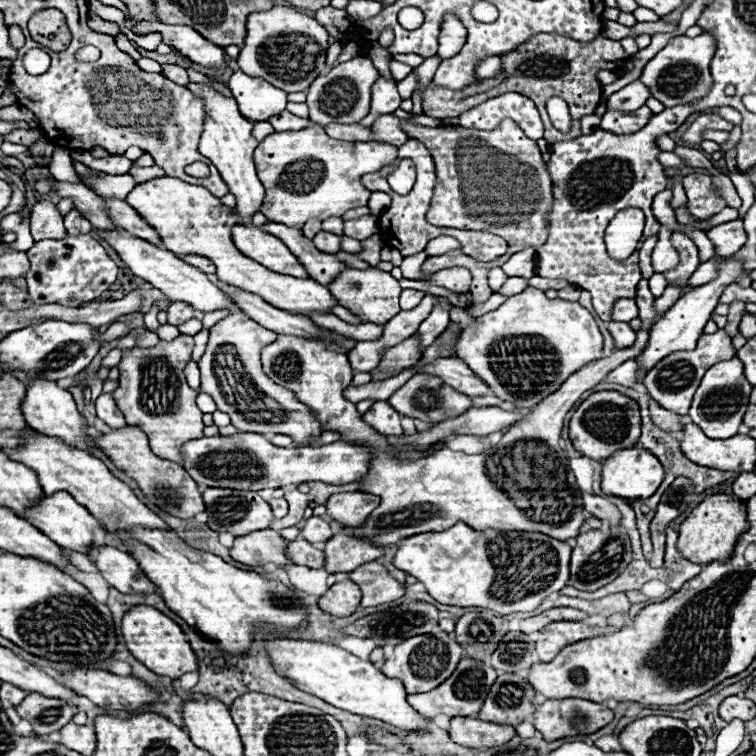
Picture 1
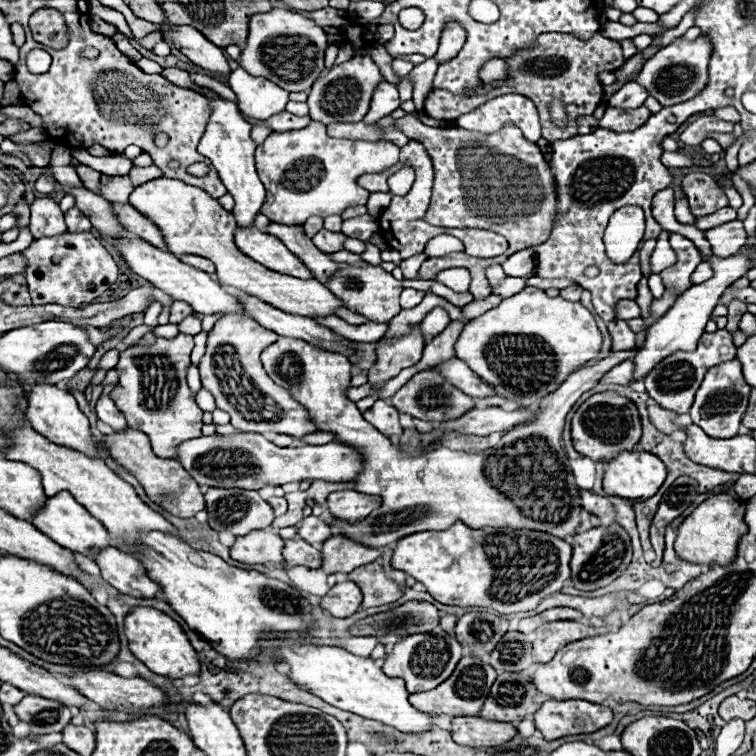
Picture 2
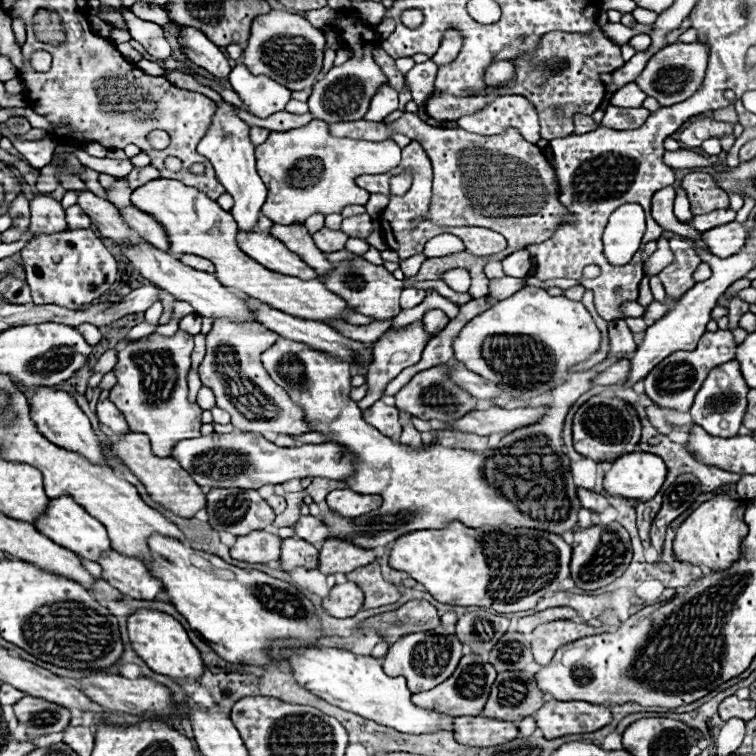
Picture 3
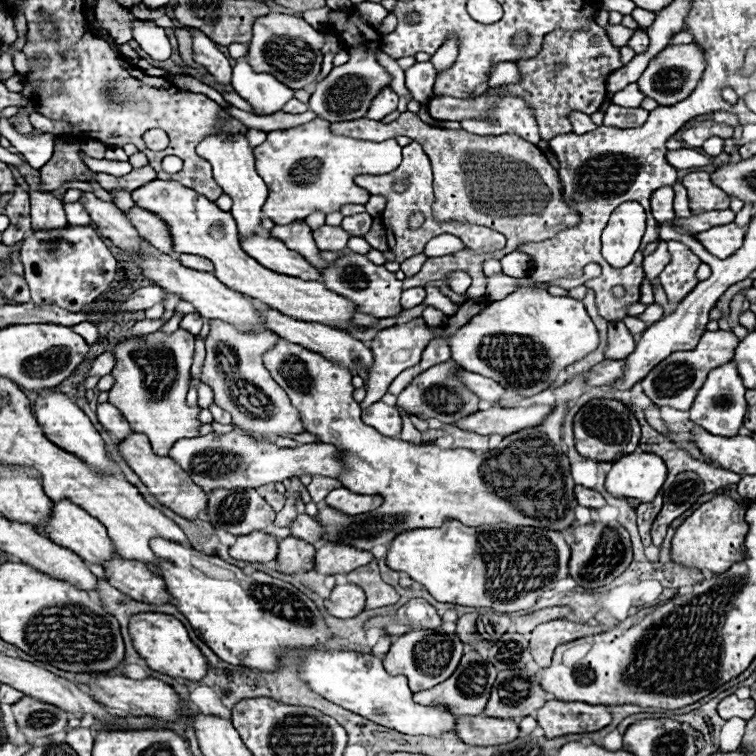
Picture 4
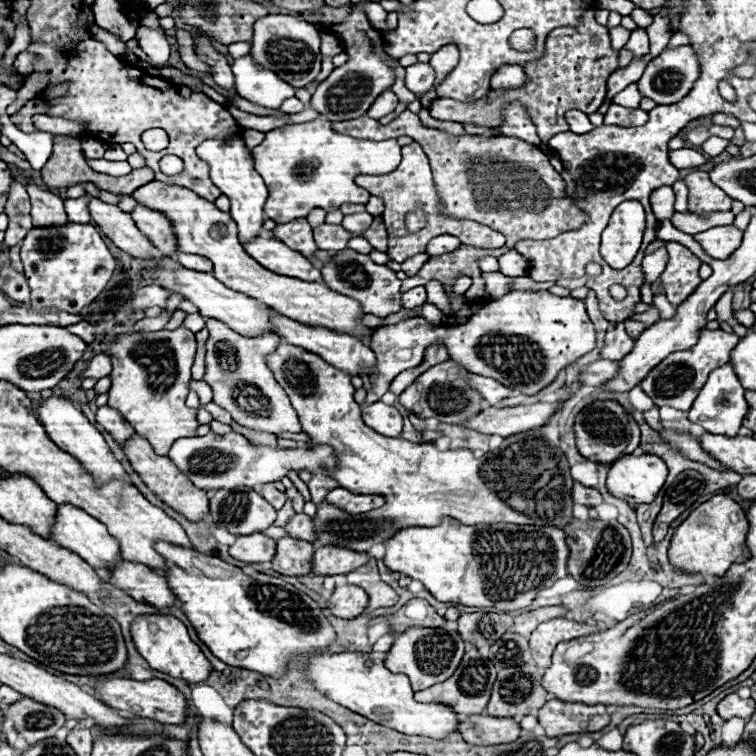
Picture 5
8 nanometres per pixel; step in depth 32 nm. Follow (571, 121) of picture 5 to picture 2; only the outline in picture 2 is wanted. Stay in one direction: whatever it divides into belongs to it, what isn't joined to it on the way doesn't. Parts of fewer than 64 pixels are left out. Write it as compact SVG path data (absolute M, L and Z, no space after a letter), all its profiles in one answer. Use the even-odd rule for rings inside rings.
M578 116L576 124L578 124L578 134L586 134L598 128L598 120L594 116Z

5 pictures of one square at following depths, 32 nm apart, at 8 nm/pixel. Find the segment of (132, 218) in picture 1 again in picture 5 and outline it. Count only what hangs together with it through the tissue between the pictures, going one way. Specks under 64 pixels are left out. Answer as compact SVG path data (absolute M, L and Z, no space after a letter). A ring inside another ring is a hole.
M136 206L132 212L132 218L136 226L158 246L164 254L176 254L178 250L178 238L174 234L174 226L170 218L166 218L162 212L152 210L148 206Z

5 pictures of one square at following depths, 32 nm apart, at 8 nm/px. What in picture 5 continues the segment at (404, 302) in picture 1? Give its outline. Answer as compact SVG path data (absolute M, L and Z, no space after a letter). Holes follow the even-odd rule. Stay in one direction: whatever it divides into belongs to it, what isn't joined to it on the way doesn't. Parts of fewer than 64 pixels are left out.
M416 286L416 288L412 288L412 290L408 290L408 292L402 294L402 306L404 308L418 308L424 302L426 302L426 290L424 290L424 286Z

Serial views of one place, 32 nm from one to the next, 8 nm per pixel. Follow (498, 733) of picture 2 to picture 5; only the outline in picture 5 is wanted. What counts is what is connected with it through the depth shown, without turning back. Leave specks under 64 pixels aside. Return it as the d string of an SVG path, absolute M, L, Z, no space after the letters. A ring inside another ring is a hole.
M474 714L460 722L458 732L470 744L494 746L510 744L520 736L520 724L514 718L496 718L486 714Z

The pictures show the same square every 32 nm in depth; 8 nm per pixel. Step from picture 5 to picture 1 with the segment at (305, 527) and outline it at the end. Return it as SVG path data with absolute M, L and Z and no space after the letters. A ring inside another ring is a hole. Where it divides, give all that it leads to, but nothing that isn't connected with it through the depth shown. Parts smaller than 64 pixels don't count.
M310 516L310 518L304 522L304 528L300 530L300 536L306 538L308 542L320 546L322 542L326 542L326 538L332 538L334 534L332 534L330 524L328 524L324 518L320 518L320 516Z

